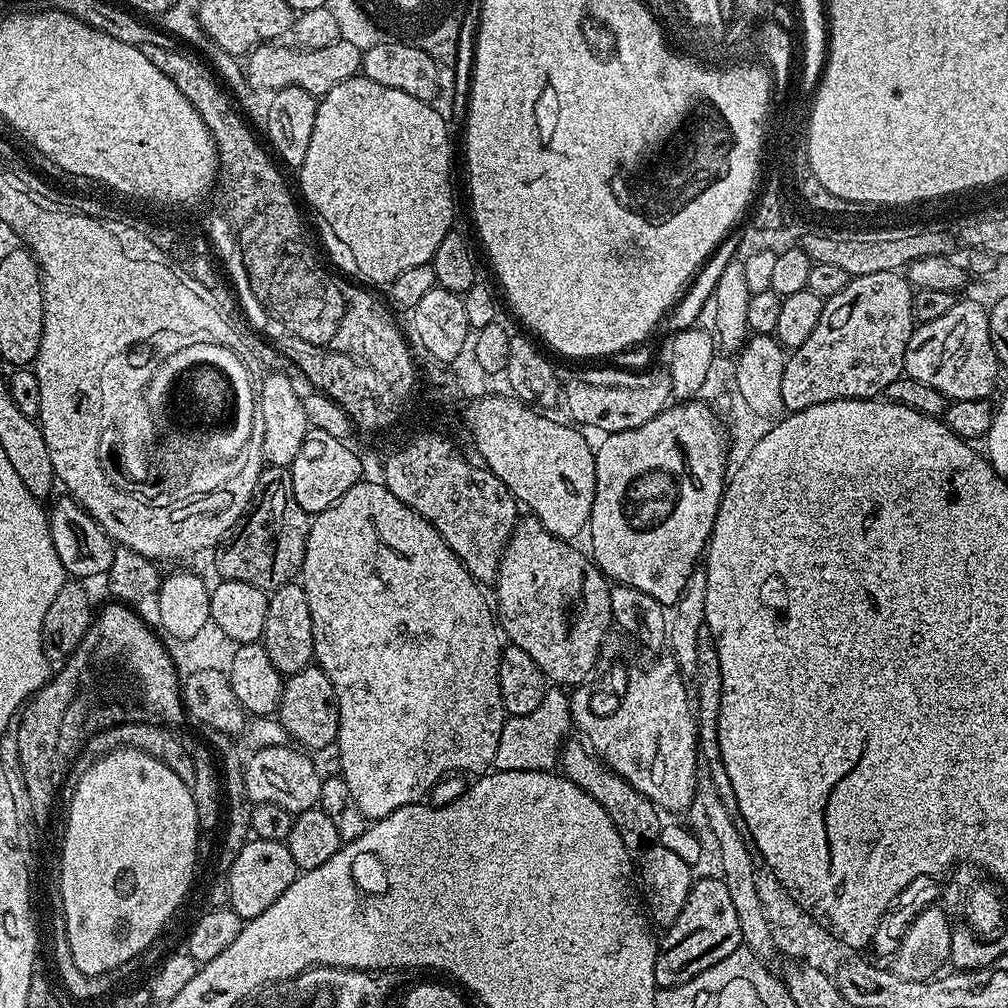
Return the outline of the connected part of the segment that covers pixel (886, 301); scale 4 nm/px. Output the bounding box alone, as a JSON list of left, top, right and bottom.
[782,271,914,412]

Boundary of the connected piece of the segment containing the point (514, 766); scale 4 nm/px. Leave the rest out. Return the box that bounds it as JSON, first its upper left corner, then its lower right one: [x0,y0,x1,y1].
[495,686,572,771]

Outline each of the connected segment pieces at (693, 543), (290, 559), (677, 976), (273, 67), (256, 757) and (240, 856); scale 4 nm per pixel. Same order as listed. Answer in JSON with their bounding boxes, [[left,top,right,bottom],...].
[[586,398,730,606],[215,467,310,590],[654,875,742,989],[246,43,356,98],[244,746,322,813],[227,839,298,922]]

